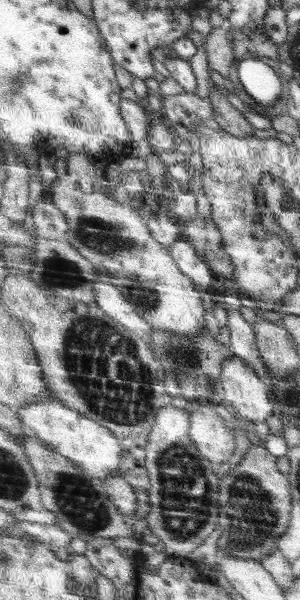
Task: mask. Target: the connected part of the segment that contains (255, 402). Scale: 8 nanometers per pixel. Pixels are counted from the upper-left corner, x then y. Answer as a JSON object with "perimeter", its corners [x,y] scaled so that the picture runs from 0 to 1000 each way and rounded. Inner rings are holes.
{"perimeter":[[[780,593],[747,610],[737,628],[753,665],[813,695],[847,705],[913,693],[900,640],[870,632],[853,613]]]}

